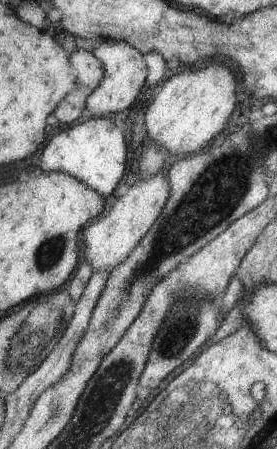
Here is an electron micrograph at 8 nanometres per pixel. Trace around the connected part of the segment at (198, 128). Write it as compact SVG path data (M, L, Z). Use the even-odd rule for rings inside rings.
M204 63L199 70L179 70L164 80L144 114L145 131L157 145L174 156L192 155L206 150L208 142L222 132L234 110L234 74L220 63Z

